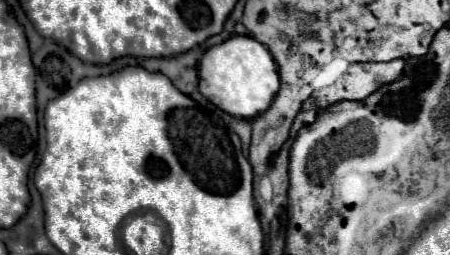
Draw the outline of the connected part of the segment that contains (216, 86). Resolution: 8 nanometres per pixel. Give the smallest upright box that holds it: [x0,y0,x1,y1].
[199,35,279,119]

